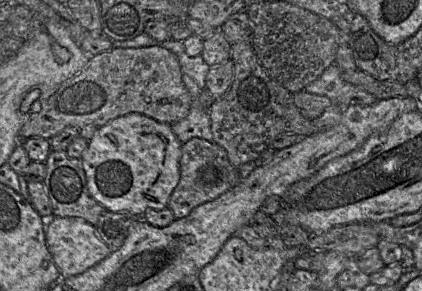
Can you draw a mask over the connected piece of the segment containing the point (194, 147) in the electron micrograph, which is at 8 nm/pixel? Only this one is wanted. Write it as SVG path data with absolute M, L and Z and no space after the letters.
M192 138L181 146L180 179L171 194L167 207L175 219L187 216L194 208L210 202L234 188L241 181L239 169L234 167L224 148L215 142Z

